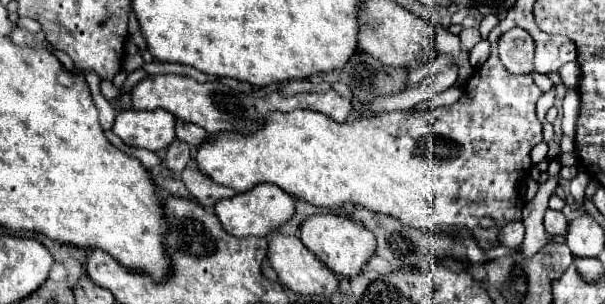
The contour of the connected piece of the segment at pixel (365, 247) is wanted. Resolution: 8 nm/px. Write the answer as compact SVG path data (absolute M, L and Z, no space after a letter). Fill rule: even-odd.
M319 213L311 215L301 223L301 241L303 245L319 259L323 261L333 273L343 277L355 277L361 271L361 265L369 261L369 257L375 253L375 235L365 229L361 223L333 215L333 213Z

